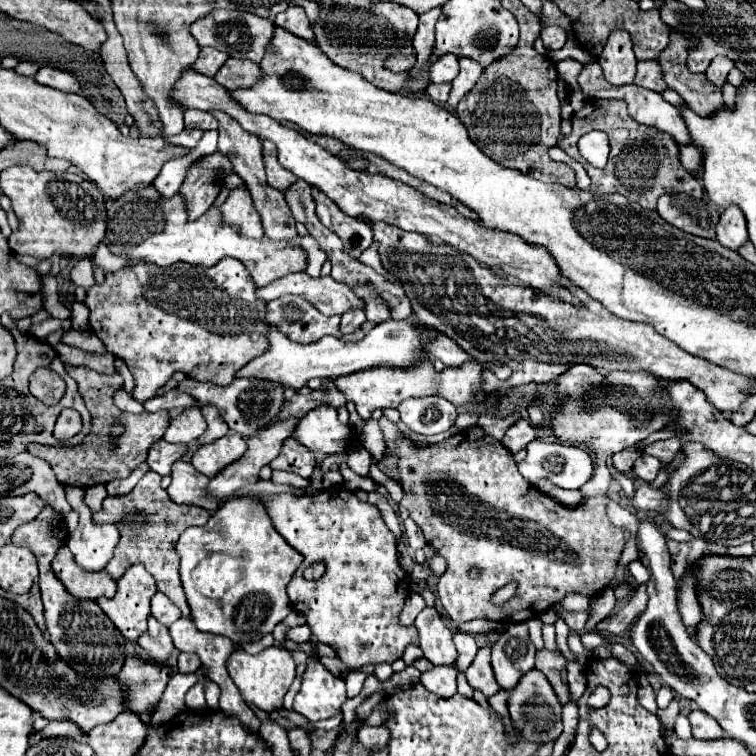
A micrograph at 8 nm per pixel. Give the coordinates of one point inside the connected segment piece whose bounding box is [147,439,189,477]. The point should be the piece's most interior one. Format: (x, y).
(162, 455)

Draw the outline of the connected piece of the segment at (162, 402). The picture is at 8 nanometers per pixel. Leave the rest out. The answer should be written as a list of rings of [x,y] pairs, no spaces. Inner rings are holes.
[[[173,389],[173,391],[161,393],[161,395],[145,401],[143,407],[149,413],[155,413],[159,409],[191,409],[191,407],[195,407],[195,399],[191,399],[191,395],[187,395],[187,393]]]

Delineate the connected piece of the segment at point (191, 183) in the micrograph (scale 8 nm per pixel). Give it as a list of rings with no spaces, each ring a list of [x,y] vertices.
[[[215,151],[213,155],[203,157],[203,163],[195,163],[195,167],[189,169],[185,183],[179,189],[185,199],[189,219],[201,217],[219,195],[219,187],[211,183],[211,175],[215,175],[219,167],[223,167],[223,171],[233,171],[229,157],[221,151]]]

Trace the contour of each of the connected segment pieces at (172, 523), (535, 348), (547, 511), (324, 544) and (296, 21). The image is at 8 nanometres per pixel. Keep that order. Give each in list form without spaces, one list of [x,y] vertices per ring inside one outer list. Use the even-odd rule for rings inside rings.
[[[149,471],[131,493],[121,495],[121,497],[107,497],[103,501],[103,509],[93,515],[95,523],[119,523],[123,515],[135,515],[135,511],[143,511],[147,515],[147,527],[121,527],[121,539],[115,547],[111,563],[107,563],[107,571],[111,573],[113,579],[119,579],[127,567],[133,563],[143,563],[145,569],[155,577],[157,591],[165,593],[181,611],[183,617],[189,617],[189,605],[185,601],[185,593],[179,581],[179,555],[175,551],[175,543],[179,535],[191,527],[191,525],[205,525],[209,519],[209,511],[203,511],[201,507],[195,505],[177,505],[169,499],[167,491],[161,487],[161,477]]]
[[[371,223],[371,229],[373,229],[373,239],[379,243],[379,257],[381,257],[383,267],[395,279],[401,281],[407,297],[413,303],[417,319],[425,325],[437,327],[441,333],[451,337],[465,353],[469,353],[471,359],[479,359],[479,363],[487,363],[487,365],[495,363],[495,365],[511,367],[513,375],[511,375],[509,387],[525,385],[531,381],[545,383],[545,385],[553,383],[563,371],[573,367],[573,363],[591,363],[593,367],[599,367],[603,371],[643,369],[663,381],[689,381],[707,395],[707,401],[715,409],[719,409],[721,413],[731,413],[731,411],[737,411],[739,405],[749,397],[747,393],[743,393],[743,389],[755,385],[755,379],[727,371],[715,363],[709,363],[701,357],[695,357],[683,351],[681,347],[677,347],[675,343],[659,335],[647,323],[623,321],[611,315],[599,301],[587,297],[583,291],[579,291],[579,287],[571,285],[567,279],[561,279],[559,285],[569,289],[581,301],[581,307],[555,301],[549,295],[537,295],[535,289],[517,285],[509,277],[499,277],[493,273],[493,269],[475,261],[471,255],[465,255],[449,245],[431,243],[431,239],[427,239],[425,235],[405,233],[405,231],[399,231],[399,227],[391,227],[389,223]]]
[[[383,417],[379,419],[379,425],[385,433],[387,455],[399,453],[401,487],[405,491],[401,505],[409,509],[411,519],[419,525],[435,553],[443,555],[449,563],[447,571],[439,577],[437,597],[455,623],[467,623],[471,619],[509,623],[515,617],[519,617],[521,623],[539,617],[549,607],[557,605],[567,593],[595,597],[609,587],[625,545],[625,533],[609,521],[607,497],[585,497],[577,507],[563,507],[527,483],[519,475],[513,455],[481,427],[471,427],[431,447],[415,449],[409,439],[397,441],[399,429],[395,423]],[[473,569],[477,571],[475,579],[469,577]],[[511,581],[517,583],[517,593],[505,605],[493,605],[493,593]]]
[[[345,487],[313,491],[299,497],[291,493],[263,495],[257,497],[257,501],[265,507],[269,519],[273,519],[273,525],[277,527],[279,535],[283,535],[283,539],[305,557],[305,561],[301,563],[301,567],[295,571],[293,579],[287,585],[287,595],[291,599],[293,609],[305,615],[313,635],[321,643],[333,647],[347,669],[393,663],[403,657],[405,647],[419,645],[419,633],[415,625],[403,625],[399,621],[403,601],[409,597],[409,575],[403,571],[401,577],[395,535],[387,529],[375,505],[361,501],[355,493],[347,491]],[[311,557],[321,557],[321,561],[325,561],[327,565],[327,571],[319,581],[303,579],[303,571],[305,567],[311,565]]]
[[[291,5],[287,11],[279,13],[275,17],[275,25],[289,31],[289,33],[293,33],[293,35],[297,35],[297,37],[301,37],[301,39],[305,39],[305,41],[315,39],[315,33],[311,29],[311,23],[309,23],[305,11],[297,5]]]

